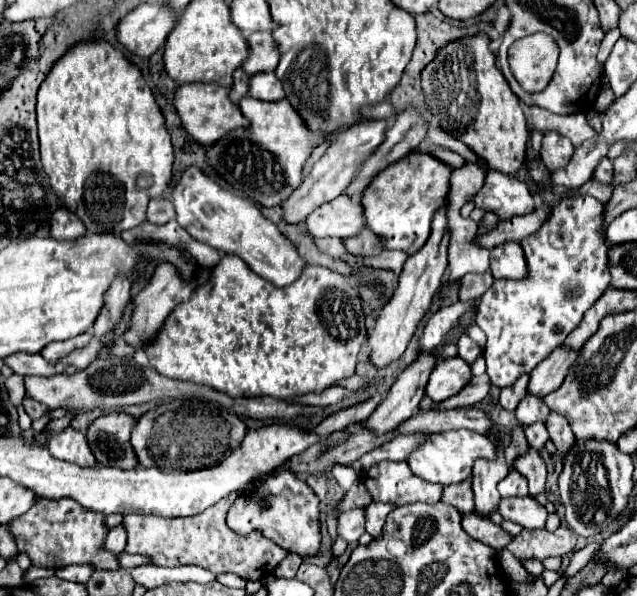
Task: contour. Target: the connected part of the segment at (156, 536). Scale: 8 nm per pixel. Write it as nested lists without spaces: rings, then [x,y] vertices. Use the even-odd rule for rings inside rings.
[[[237,492],[225,496],[205,512],[189,518],[157,518],[157,516],[137,516],[127,514],[123,518],[123,526],[129,534],[125,552],[131,554],[145,554],[153,558],[153,564],[157,566],[183,566],[193,564],[201,566],[213,574],[237,574],[243,580],[263,580],[275,572],[279,562],[287,556],[287,550],[279,548],[275,542],[259,536],[259,532],[251,532],[247,536],[241,536],[233,532],[227,522],[227,510],[237,498]]]

